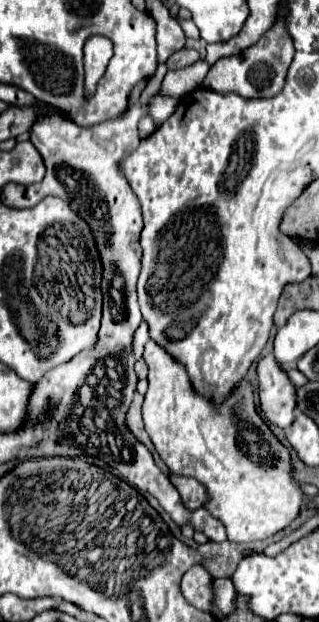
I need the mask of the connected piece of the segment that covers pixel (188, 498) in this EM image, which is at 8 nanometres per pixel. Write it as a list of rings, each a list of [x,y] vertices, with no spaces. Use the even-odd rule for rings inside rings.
[[[172,474],[168,478],[180,492],[182,502],[186,504],[188,510],[196,510],[202,506],[202,502],[208,502],[208,492],[200,482],[192,480],[192,478],[184,478],[184,476],[172,476]]]

